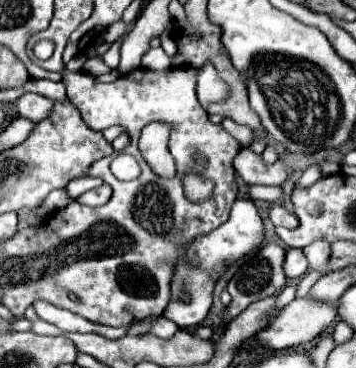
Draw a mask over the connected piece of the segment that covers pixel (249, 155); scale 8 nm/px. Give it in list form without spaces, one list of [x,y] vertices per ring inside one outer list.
[[[248,147],[234,157],[234,169],[248,185],[282,185],[288,177],[280,161],[274,165],[264,165],[262,157],[252,153]]]

